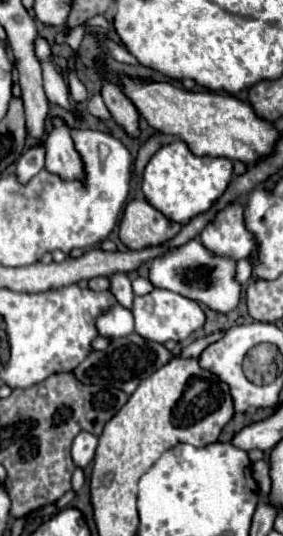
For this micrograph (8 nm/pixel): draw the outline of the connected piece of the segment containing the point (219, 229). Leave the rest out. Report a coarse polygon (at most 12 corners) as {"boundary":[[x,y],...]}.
{"boundary":[[229,203],[201,231],[215,257],[247,259],[255,243],[243,205]]}

